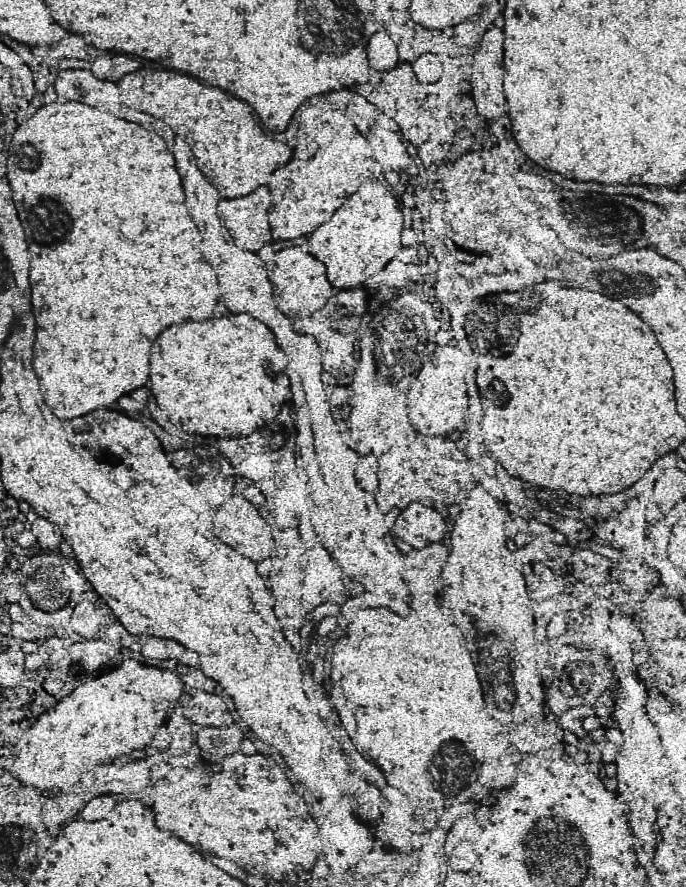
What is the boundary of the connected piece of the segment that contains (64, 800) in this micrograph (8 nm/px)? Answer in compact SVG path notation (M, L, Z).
M66 793L58 799L48 799L42 811L42 825L50 833L52 829L58 829L66 825L70 819L74 819L80 813L82 799L74 793Z

